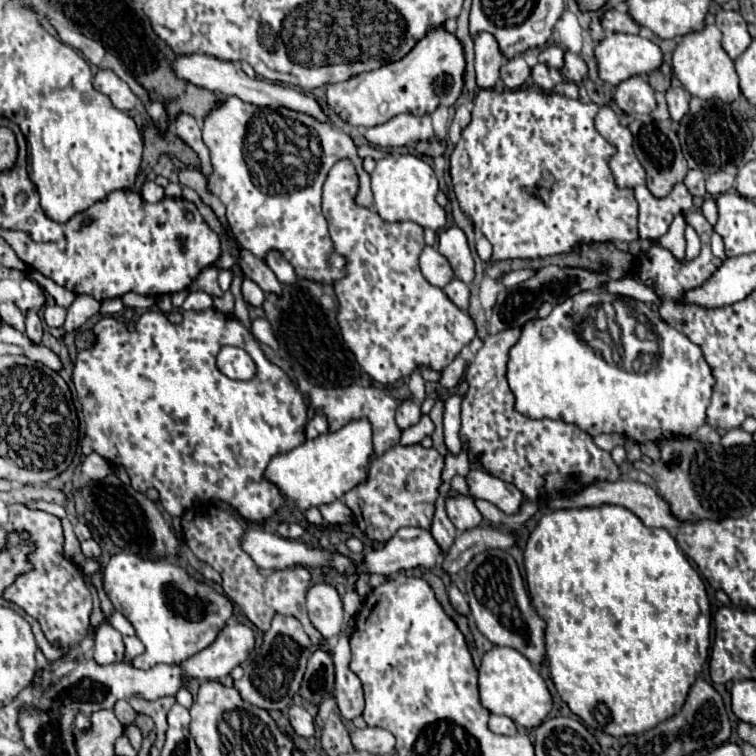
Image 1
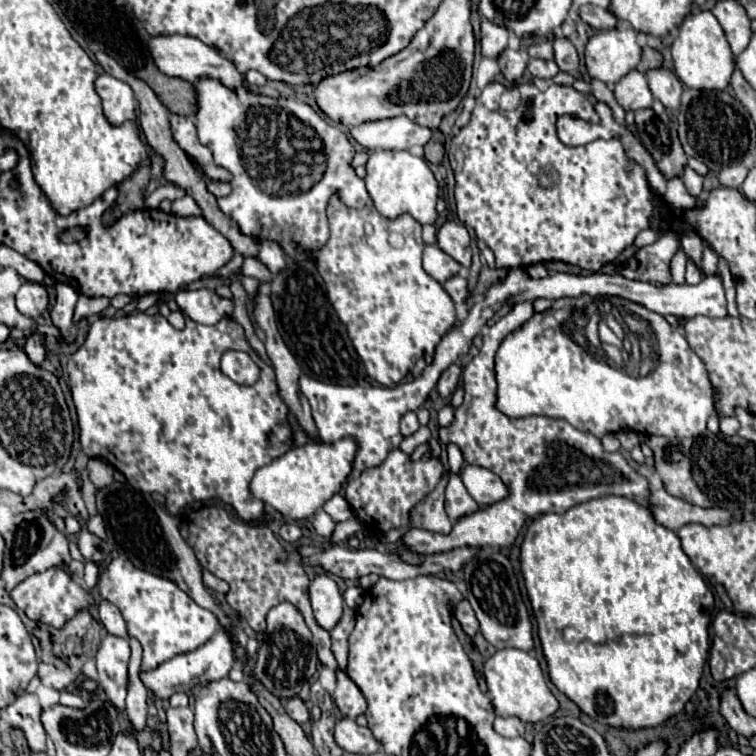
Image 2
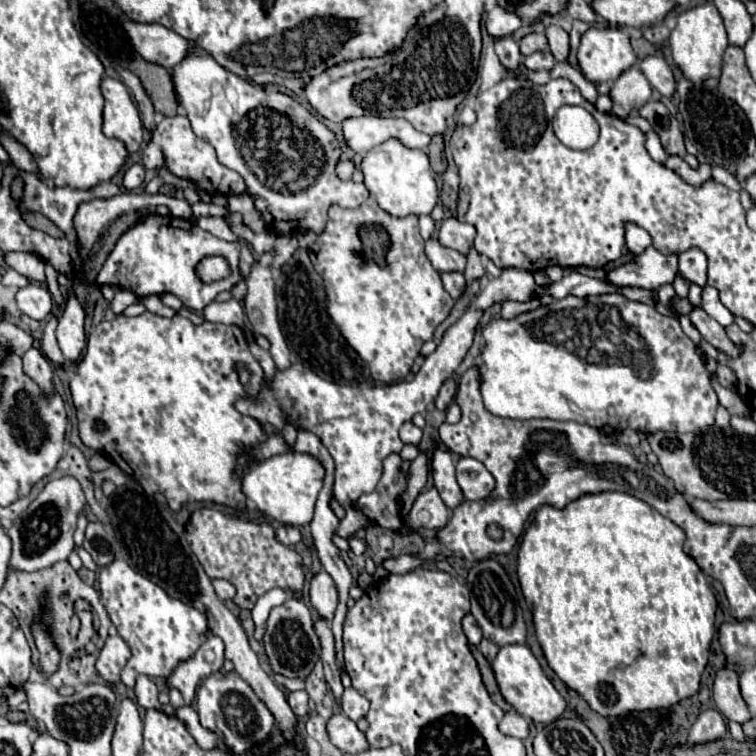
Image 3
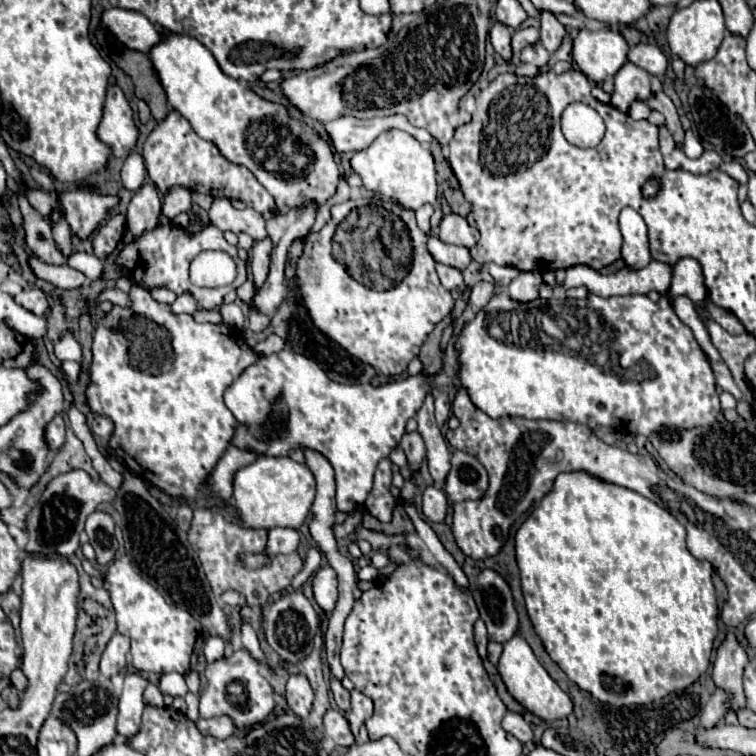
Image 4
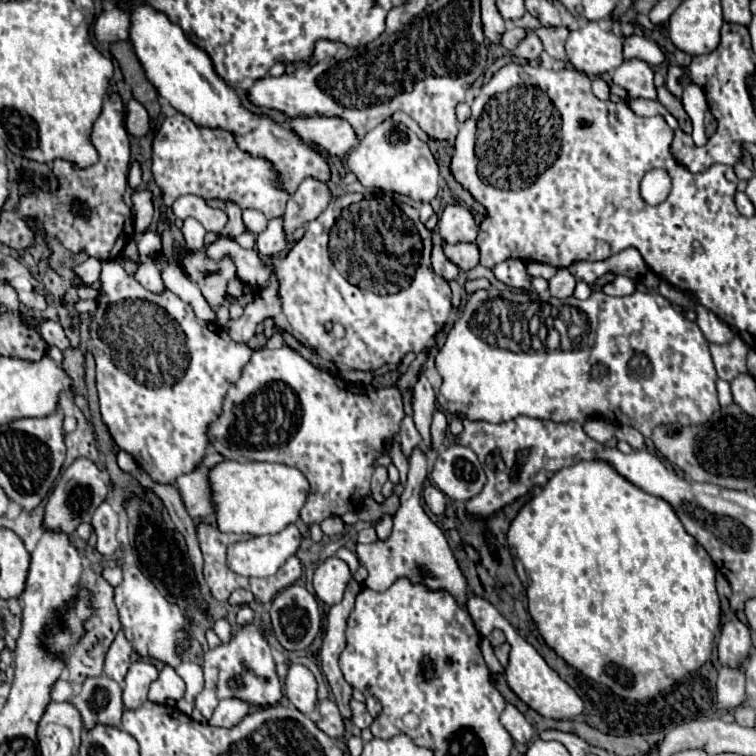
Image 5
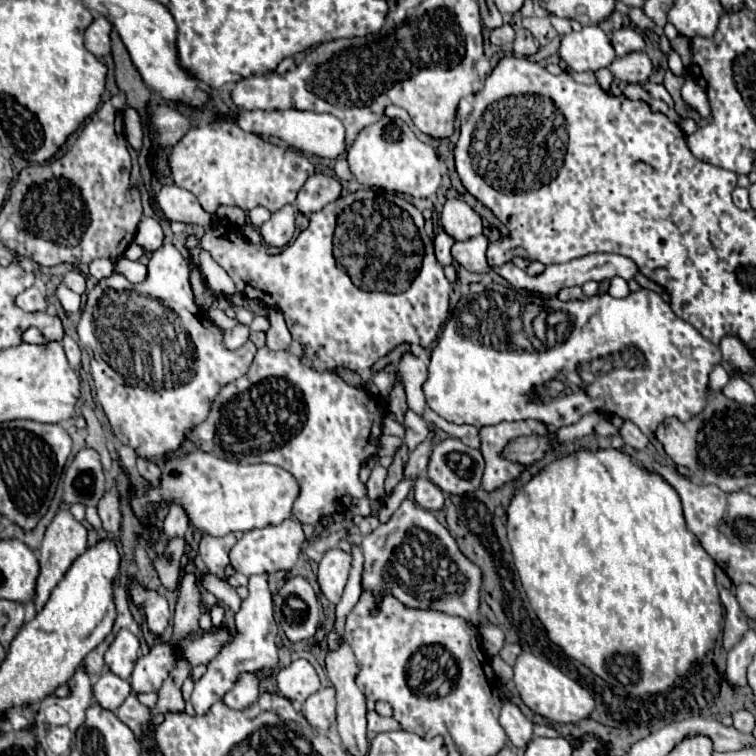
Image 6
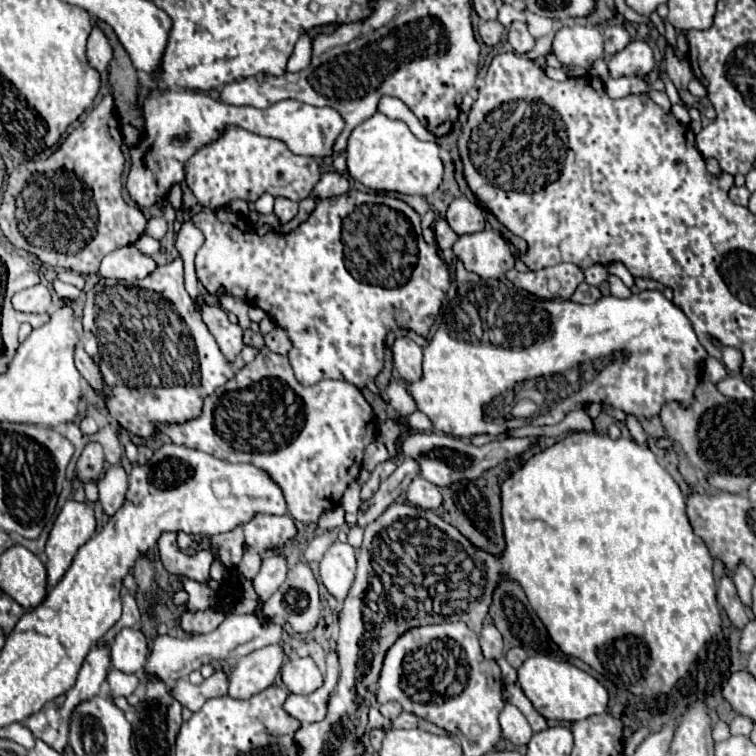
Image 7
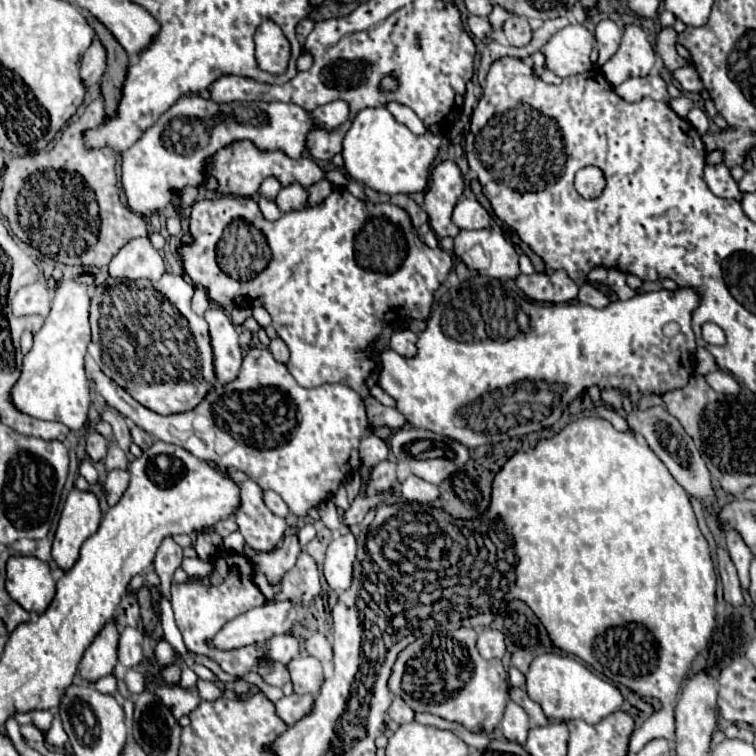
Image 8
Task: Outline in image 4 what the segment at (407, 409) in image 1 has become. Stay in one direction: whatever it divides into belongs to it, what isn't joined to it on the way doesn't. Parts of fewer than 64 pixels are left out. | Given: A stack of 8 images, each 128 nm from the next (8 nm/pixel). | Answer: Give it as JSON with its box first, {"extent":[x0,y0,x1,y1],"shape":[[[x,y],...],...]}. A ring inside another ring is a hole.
{"extent":[400,432,426,478],"shape":[[[412,432],[412,434],[404,434],[404,438],[400,440],[400,446],[402,450],[406,452],[406,458],[408,458],[408,468],[412,470],[412,478],[418,476],[420,472],[420,466],[426,458],[426,448],[424,448],[424,442],[420,438],[418,432]]]}

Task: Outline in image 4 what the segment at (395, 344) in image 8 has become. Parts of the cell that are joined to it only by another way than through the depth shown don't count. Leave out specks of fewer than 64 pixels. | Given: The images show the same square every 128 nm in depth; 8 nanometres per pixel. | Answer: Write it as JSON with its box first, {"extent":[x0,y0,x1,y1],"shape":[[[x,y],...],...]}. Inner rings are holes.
{"extent":[416,392,450,486],"shape":[[[430,392],[424,404],[420,406],[420,410],[416,412],[416,420],[418,420],[418,434],[424,438],[424,444],[428,450],[426,458],[428,458],[430,474],[438,486],[444,486],[444,478],[450,466],[450,450],[440,428],[434,422],[434,398]]]}

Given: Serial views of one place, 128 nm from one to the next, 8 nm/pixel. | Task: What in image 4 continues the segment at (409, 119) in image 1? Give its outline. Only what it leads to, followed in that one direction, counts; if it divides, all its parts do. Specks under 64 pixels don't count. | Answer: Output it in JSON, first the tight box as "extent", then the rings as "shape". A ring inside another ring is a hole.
{"extent":[324,114,432,164],"shape":[[[394,114],[394,116],[386,116],[386,118],[372,118],[372,120],[358,120],[352,116],[342,116],[342,118],[328,122],[324,128],[326,128],[326,134],[330,136],[330,140],[334,142],[336,152],[341,156],[341,164],[345,157],[350,163],[356,150],[368,148],[376,140],[376,136],[384,130],[392,130],[392,128],[406,130],[422,144],[428,144],[432,140],[432,136],[426,130],[412,126],[408,122],[408,118],[402,114]]]}

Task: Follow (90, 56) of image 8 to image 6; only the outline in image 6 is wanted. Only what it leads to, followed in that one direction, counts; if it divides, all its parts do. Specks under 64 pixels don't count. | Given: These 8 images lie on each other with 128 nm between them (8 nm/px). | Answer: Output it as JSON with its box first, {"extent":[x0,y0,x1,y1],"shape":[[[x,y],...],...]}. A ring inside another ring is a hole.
{"extent":[84,16,112,58],"shape":[[[98,16],[88,26],[84,36],[84,46],[96,58],[104,58],[110,54],[110,30],[112,30],[112,24],[104,16]]]}

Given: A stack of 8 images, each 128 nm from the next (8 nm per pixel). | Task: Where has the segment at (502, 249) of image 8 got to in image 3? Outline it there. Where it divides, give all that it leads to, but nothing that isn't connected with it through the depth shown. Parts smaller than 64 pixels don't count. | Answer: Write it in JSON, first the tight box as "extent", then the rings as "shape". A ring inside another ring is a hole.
{"extent":[426,238,466,272],"shape":[[[430,238],[426,240],[426,256],[430,258],[432,266],[438,270],[438,272],[452,272],[452,270],[458,270],[458,272],[464,272],[464,266],[466,266],[466,256],[452,250],[452,248],[446,248],[438,242],[438,238]]]}

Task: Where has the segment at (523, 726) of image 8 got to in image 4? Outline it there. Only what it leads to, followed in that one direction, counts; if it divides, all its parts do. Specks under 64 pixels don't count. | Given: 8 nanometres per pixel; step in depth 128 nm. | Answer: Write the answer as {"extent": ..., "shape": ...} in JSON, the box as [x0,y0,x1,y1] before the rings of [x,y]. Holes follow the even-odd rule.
{"extent":[502,712,534,744],"shape":[[[506,712],[504,720],[502,720],[502,728],[506,732],[510,732],[512,736],[516,736],[522,744],[526,744],[526,742],[530,742],[534,738],[532,726],[518,712]]]}

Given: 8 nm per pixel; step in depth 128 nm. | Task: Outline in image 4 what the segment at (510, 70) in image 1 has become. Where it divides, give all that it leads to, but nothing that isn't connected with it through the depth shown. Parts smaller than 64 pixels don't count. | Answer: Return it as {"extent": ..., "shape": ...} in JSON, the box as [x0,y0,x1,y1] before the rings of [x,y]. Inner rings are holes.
{"extent":[490,20,512,60],"shape":[[[494,20],[492,28],[490,28],[490,40],[492,40],[494,50],[496,50],[504,60],[510,60],[510,56],[512,56],[512,48],[510,48],[510,32],[508,32],[508,28],[506,28],[502,22]]]}

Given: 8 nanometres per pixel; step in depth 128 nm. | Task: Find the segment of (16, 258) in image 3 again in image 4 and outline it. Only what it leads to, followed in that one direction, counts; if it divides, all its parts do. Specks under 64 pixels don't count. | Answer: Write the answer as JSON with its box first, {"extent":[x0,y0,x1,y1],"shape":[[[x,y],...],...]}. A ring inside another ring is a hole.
{"extent":[30,258,86,290],"shape":[[[30,258],[30,266],[34,270],[34,274],[38,278],[44,278],[48,282],[52,282],[54,286],[58,286],[60,290],[72,290],[72,288],[80,288],[86,282],[86,276],[66,264],[62,266],[50,266],[46,262],[42,262],[40,258]]]}

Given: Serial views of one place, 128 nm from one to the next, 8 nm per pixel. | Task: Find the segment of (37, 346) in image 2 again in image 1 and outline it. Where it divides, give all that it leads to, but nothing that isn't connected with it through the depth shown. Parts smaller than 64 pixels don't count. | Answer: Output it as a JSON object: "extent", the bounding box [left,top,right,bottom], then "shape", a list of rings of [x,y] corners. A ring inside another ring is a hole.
{"extent":[26,310,42,344],"shape":[[[30,310],[26,314],[26,336],[34,344],[40,344],[42,342],[42,324],[40,324],[40,318],[38,318],[38,312],[36,310]]]}

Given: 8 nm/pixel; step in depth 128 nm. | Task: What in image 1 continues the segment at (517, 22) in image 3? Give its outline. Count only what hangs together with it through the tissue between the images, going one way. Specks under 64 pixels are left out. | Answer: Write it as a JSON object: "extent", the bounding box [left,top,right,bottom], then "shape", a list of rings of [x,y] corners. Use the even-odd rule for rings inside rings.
{"extent":[474,32,504,88],"shape":[[[480,32],[474,40],[476,44],[476,84],[480,88],[494,88],[504,56],[496,38],[490,32]]]}

